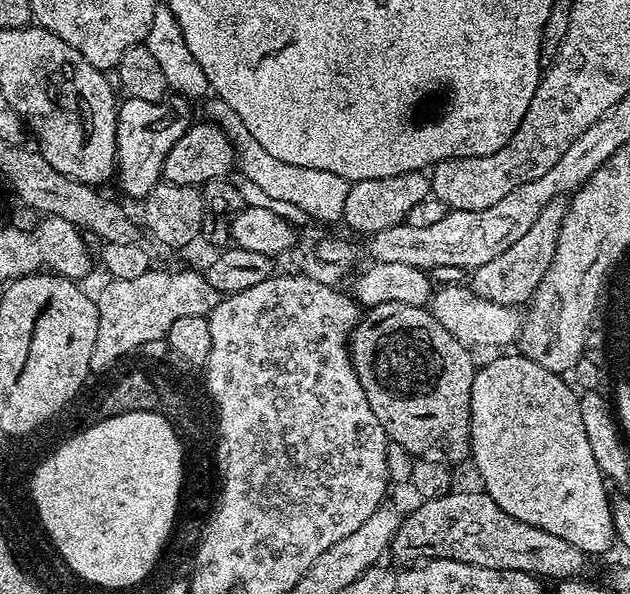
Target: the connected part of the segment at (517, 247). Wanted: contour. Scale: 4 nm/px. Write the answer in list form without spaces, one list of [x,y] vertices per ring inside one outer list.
[[[564,199],[553,200],[539,214],[535,226],[514,242],[499,258],[491,258],[491,262],[483,262],[483,266],[472,269],[471,287],[473,293],[479,298],[490,300],[496,304],[508,304],[510,306],[525,306],[533,299],[533,292],[539,286],[543,274],[547,274],[547,266],[551,266],[551,258],[555,258],[555,246],[559,242],[559,230],[561,220],[565,216],[567,207]]]

